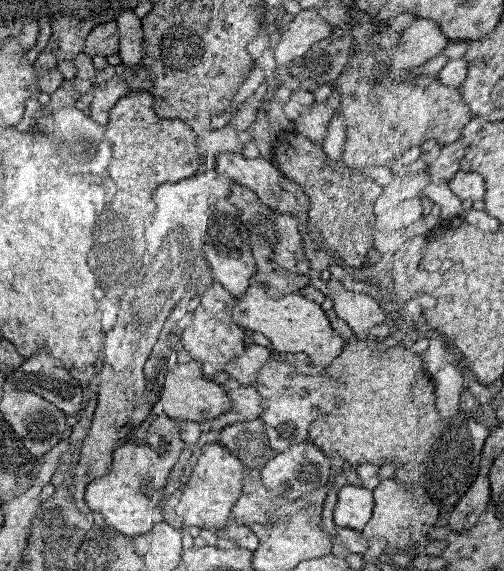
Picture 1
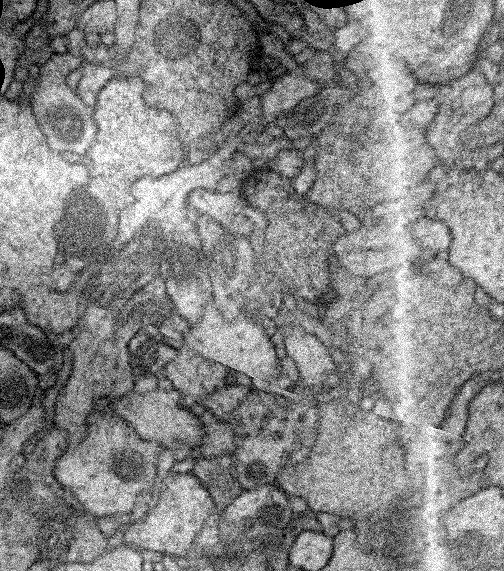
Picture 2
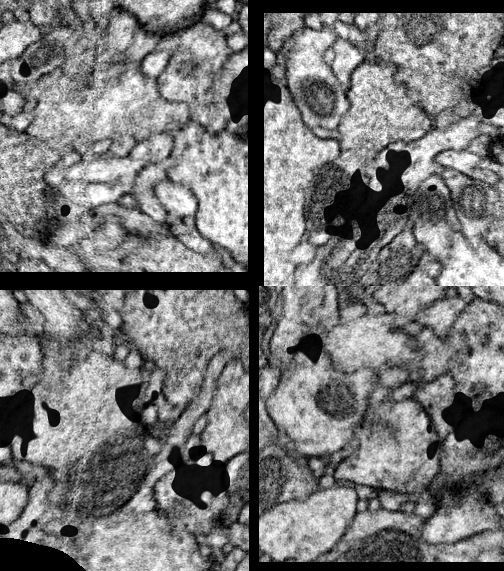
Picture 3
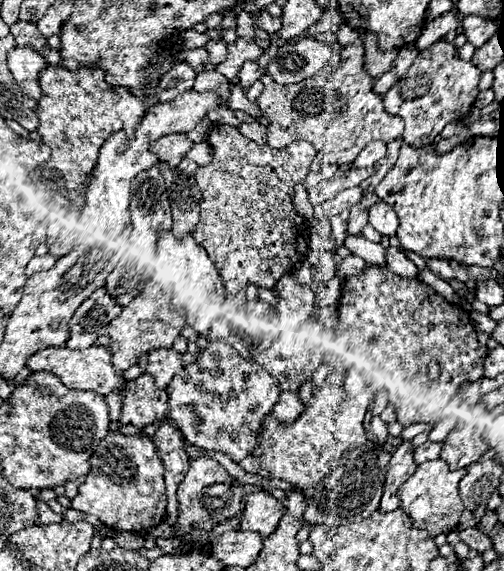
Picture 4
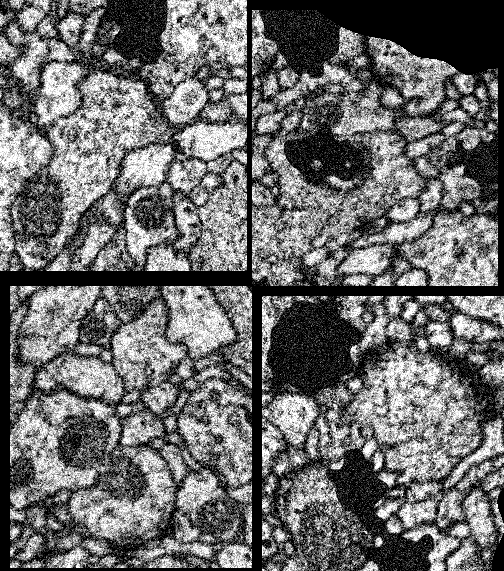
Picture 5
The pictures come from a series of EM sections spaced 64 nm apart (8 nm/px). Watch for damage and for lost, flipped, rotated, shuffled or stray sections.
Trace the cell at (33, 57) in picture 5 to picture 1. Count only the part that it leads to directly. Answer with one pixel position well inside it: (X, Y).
(80, 140)

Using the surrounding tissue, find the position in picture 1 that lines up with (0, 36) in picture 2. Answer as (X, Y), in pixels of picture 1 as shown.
(6, 69)

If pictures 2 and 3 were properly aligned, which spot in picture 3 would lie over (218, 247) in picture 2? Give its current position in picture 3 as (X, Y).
(466, 194)

